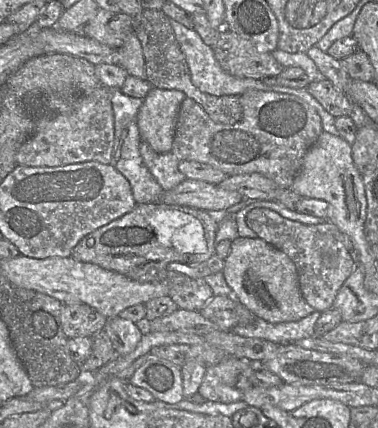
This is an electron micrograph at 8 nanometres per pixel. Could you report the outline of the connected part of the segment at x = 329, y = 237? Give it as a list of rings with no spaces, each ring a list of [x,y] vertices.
[[[267,208],[251,210],[246,223],[260,239],[284,252],[294,262],[301,294],[310,306],[320,313],[332,308],[340,288],[355,267],[352,253],[344,246],[343,234],[335,224],[329,221],[315,225],[303,224]]]

